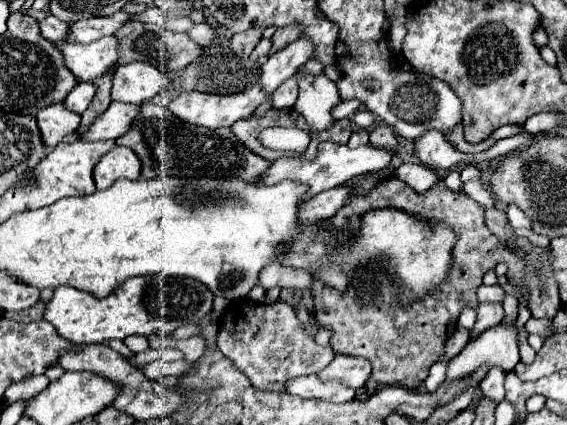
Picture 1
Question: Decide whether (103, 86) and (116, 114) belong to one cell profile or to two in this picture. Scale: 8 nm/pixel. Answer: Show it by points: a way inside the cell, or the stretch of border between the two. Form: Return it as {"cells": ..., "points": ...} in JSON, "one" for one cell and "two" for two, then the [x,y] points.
{"cells":"two","points":[[81,139],[81,135],[88,131],[92,122],[100,114],[103,114],[113,101]]}

